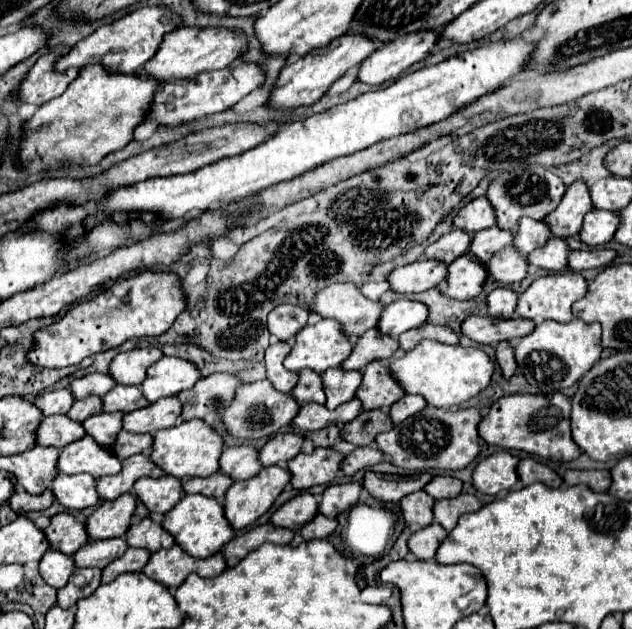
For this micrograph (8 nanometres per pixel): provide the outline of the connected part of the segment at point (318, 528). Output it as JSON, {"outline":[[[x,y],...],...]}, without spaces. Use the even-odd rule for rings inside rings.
{"outline":[[[318,513],[308,525],[302,527],[302,537],[304,539],[324,539],[330,537],[338,527],[336,519],[328,519],[322,513]]]}

